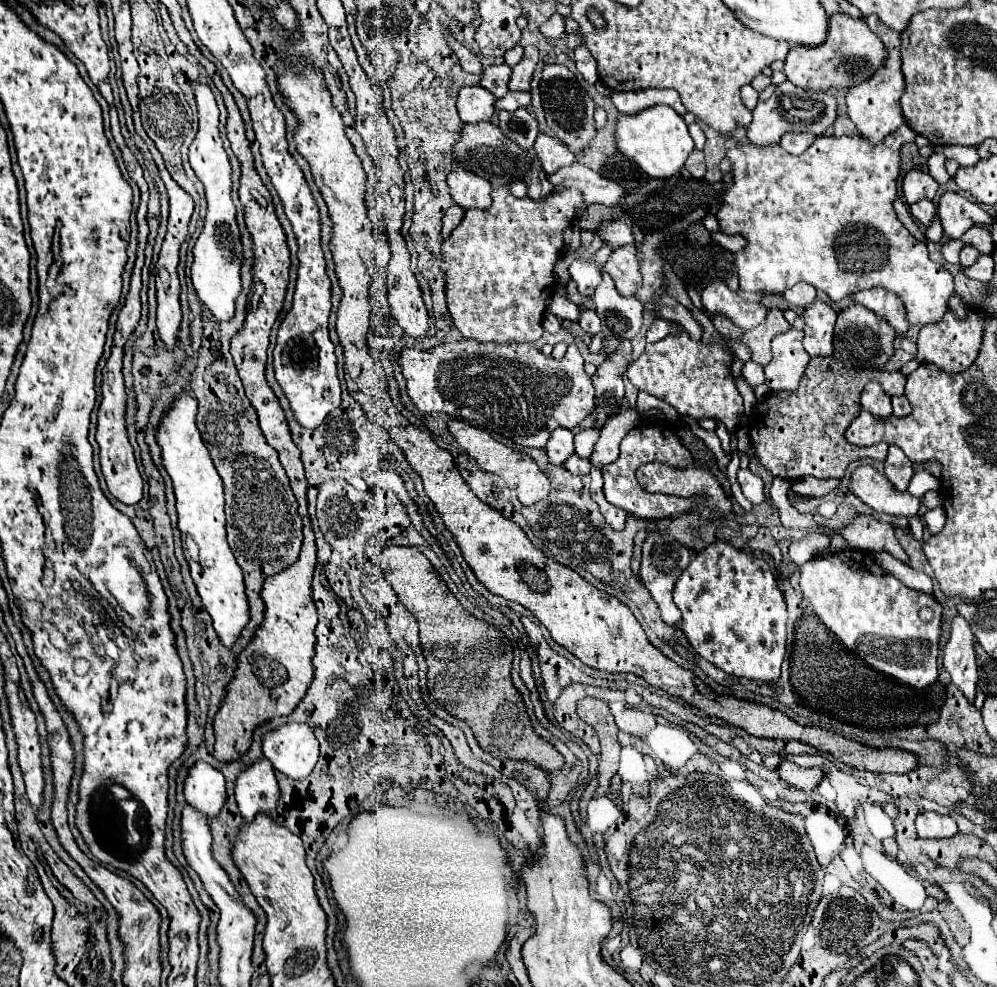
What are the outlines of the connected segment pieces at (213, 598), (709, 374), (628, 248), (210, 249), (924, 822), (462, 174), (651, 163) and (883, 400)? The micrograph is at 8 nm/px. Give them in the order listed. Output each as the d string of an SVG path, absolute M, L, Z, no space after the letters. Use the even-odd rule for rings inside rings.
M181 393L173 409L161 419L157 443L163 451L163 465L173 481L183 551L191 569L191 577L205 611L213 619L213 627L221 643L227 649L233 649L241 637L241 631L249 625L249 601L245 595L243 573L227 543L223 481L215 471L209 449L205 447L195 425L195 415L197 399L193 395Z
M689 333L667 335L657 343L647 343L643 355L627 367L629 381L649 395L667 401L679 413L693 419L721 419L727 429L737 427L737 415L743 411L743 399L729 373L733 355L721 345L701 345L691 341Z
M623 245L615 249L609 257L609 261L603 265L607 273L611 273L615 287L623 297L633 297L641 285L641 271L639 271L639 259L637 259L637 247L635 245Z
M191 81L191 89L195 93L197 109L199 109L199 131L195 141L189 147L189 163L205 187L207 195L207 217L203 231L195 243L193 267L191 267L191 281L205 303L211 309L211 315L225 323L231 321L235 315L235 301L241 295L241 265L243 265L243 243L241 231L237 225L237 211L231 197L231 163L223 149L223 141L219 137L219 109L215 105L213 91L209 85L199 81Z
M925 811L917 815L917 833L919 837L953 837L957 833L957 823L949 815L939 815L933 811Z
M455 167L447 175L447 183L455 205L461 205L465 209L487 209L491 205L493 187L489 181L483 181L483 177L475 177L475 173L467 173L463 167Z
M665 105L649 107L635 117L619 115L615 139L617 139L619 151L625 157L633 159L647 175L657 177L657 179L667 179L667 177L673 177L675 173L679 173L695 147L683 117Z
M875 381L867 383L865 389L861 391L861 407L877 417L891 415L891 399L885 395L885 391Z

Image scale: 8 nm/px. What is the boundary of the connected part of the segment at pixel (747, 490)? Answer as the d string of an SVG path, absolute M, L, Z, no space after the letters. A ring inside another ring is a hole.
M739 469L737 471L737 481L741 485L743 495L753 503L759 505L765 501L765 493L763 493L763 481L759 477L755 477L749 469Z

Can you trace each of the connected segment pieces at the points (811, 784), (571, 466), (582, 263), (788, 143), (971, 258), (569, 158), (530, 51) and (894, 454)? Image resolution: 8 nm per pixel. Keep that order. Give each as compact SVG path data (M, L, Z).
M781 761L781 765L777 767L779 775L783 781L787 781L793 787L799 787L803 791L811 791L819 785L819 781L823 779L823 771L821 769L803 769L791 761Z
M577 453L575 455L571 455L565 463L563 463L571 473L575 473L575 475L583 475L583 473L589 473L589 469L591 469L591 461L589 459L583 459L583 457L579 457Z
M575 259L569 267L571 279L577 283L577 289L585 297L593 297L595 287L601 283L601 271L595 261L591 259Z
M785 133L781 137L781 147L793 155L803 153L811 143L815 141L815 135L811 133Z
M963 247L963 251L961 251L961 265L969 267L969 265L977 263L979 257L981 257L981 253L975 247Z
M539 133L535 141L535 153L545 173L557 173L561 167L575 163L575 155L561 141L557 141L555 137L543 135L543 133Z
M527 45L523 59L513 67L513 75L509 81L511 91L531 91L531 79L533 79L533 71L535 71L537 61L539 61L537 47Z
M889 447L889 455L885 459L885 477L895 485L895 489L905 491L909 485L909 479L913 477L913 463L909 457L897 449Z

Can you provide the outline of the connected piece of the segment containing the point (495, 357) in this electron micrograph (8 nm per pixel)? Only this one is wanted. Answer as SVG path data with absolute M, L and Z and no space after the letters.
M461 339L455 343L441 343L431 351L407 349L399 357L399 365L407 381L407 393L419 411L449 413L451 417L465 419L477 427L509 437L517 445L545 447L553 429L573 429L595 409L595 387L583 369L583 355L575 345L571 345L565 357L557 361L553 357L545 357L533 345L495 345Z

